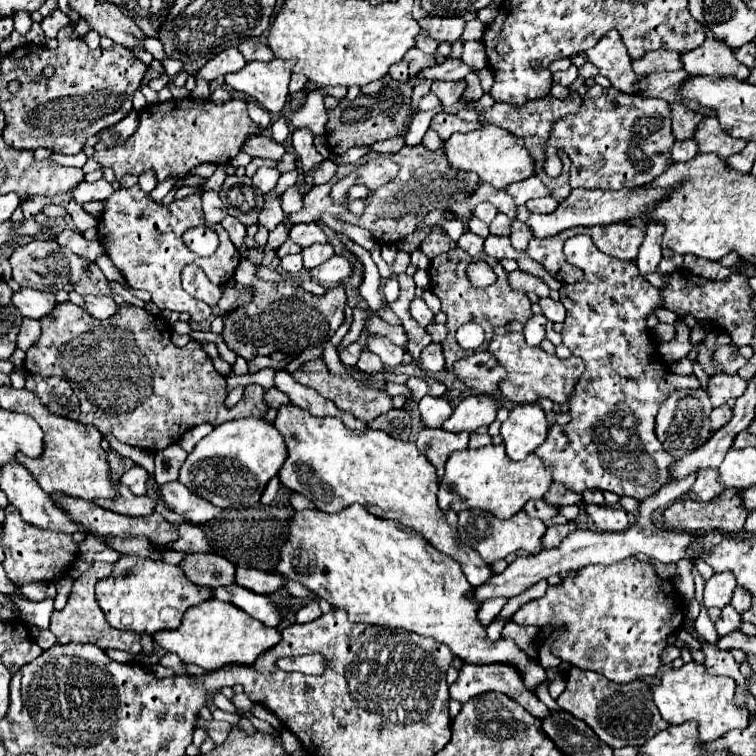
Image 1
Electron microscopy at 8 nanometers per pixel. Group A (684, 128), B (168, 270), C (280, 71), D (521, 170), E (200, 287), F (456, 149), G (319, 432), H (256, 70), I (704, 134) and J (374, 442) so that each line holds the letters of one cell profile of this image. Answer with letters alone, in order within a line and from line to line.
A
B
C H
D F
E
G J
I

